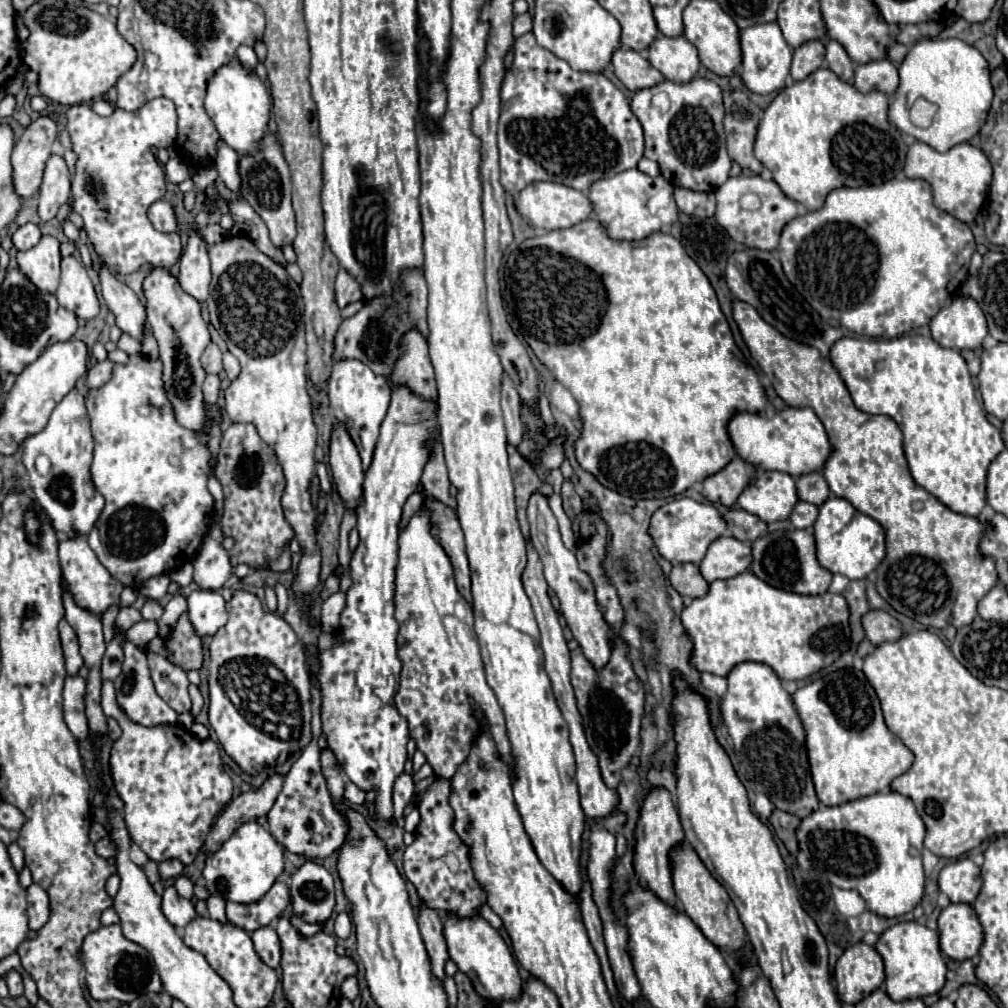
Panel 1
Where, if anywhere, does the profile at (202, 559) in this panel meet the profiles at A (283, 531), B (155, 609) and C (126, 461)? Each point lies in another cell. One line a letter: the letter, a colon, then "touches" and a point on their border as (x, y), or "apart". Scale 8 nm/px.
A: touches (230, 560)
B: apart
C: touches (199, 546)

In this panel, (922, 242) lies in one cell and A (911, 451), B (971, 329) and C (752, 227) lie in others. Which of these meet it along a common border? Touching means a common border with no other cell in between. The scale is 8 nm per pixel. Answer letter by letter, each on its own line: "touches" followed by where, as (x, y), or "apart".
A: touches (884, 338)
B: touches (941, 308)
C: touches (781, 231)

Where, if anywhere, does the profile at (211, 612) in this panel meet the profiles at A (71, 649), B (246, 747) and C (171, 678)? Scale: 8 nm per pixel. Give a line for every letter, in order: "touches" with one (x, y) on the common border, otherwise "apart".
A: apart
B: touches (226, 619)
C: apart

